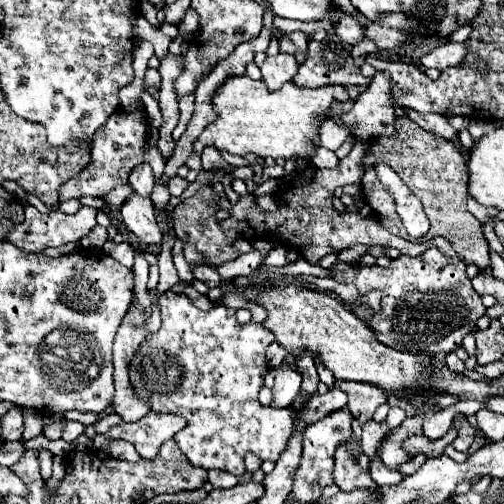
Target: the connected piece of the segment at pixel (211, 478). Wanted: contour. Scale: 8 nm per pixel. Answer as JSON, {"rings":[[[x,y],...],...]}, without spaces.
{"rings":[[[210,470],[208,472],[208,482],[213,484],[215,488],[229,488],[240,482],[240,476],[234,476],[230,472],[224,470]]]}

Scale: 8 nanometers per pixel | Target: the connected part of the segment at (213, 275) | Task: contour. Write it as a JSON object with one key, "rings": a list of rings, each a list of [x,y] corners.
{"rings":[[[194,264],[192,266],[194,268],[194,278],[196,280],[200,280],[200,282],[204,282],[208,288],[216,288],[216,286],[220,286],[220,274],[216,272],[216,268],[214,266],[202,266],[202,264]]]}

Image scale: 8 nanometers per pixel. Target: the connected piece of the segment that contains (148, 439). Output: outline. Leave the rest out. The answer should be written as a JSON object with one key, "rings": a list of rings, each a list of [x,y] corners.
{"rings":[[[150,412],[146,418],[138,420],[138,422],[122,422],[112,426],[108,432],[104,434],[96,434],[94,438],[94,450],[108,454],[110,442],[112,440],[128,440],[134,444],[134,448],[138,450],[138,454],[146,460],[154,460],[158,456],[160,446],[166,440],[172,440],[172,436],[182,430],[186,426],[186,420],[182,416],[174,416],[174,414],[154,414]]]}

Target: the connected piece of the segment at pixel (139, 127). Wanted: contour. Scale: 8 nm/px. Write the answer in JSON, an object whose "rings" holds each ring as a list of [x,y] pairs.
{"rings":[[[118,110],[114,112],[106,124],[94,134],[92,140],[92,160],[88,166],[68,182],[64,182],[58,190],[60,202],[70,200],[70,198],[80,198],[80,196],[94,196],[100,198],[100,194],[110,192],[114,186],[128,184],[128,174],[134,166],[142,164],[142,148],[146,144],[146,128],[148,124],[142,120],[140,112],[126,112]]]}

